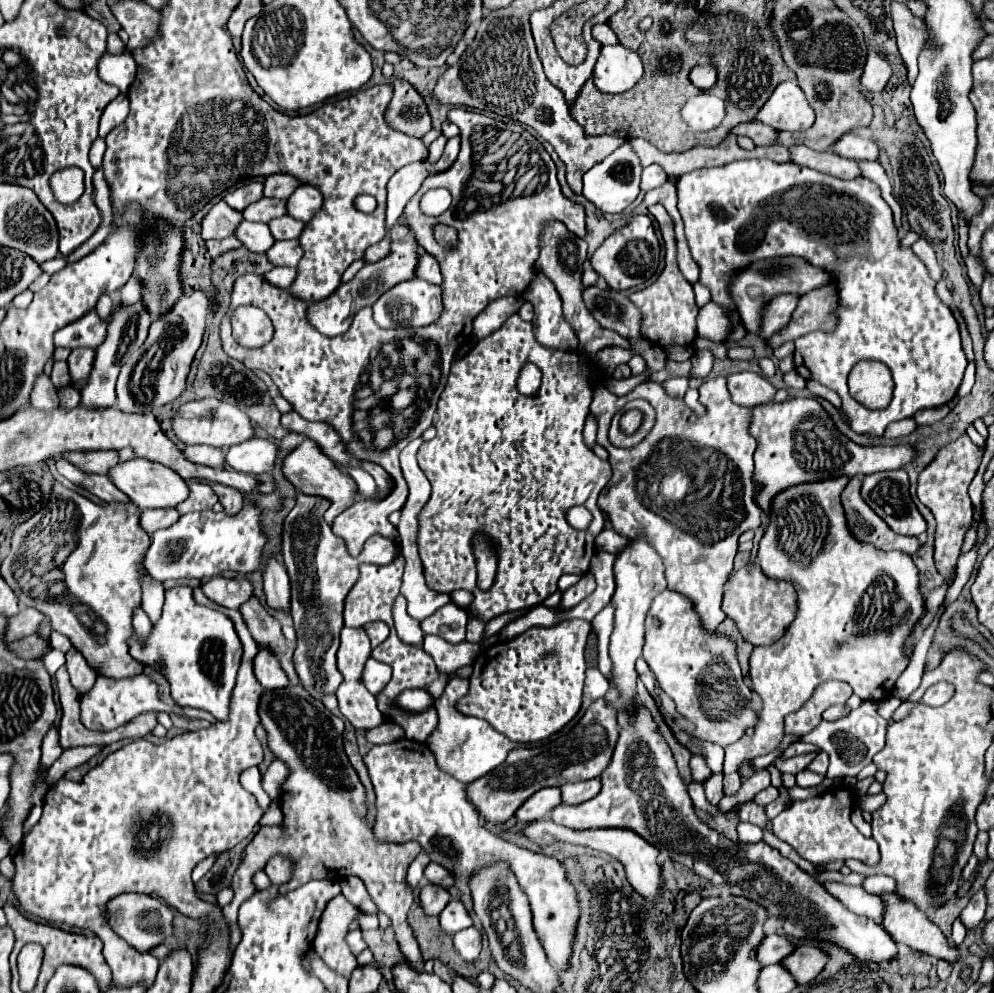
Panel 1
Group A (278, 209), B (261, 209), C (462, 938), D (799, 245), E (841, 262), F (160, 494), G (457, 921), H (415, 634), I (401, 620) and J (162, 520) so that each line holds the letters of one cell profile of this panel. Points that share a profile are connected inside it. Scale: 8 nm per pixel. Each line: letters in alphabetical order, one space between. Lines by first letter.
A B
C
D E
F
G
H I
J

